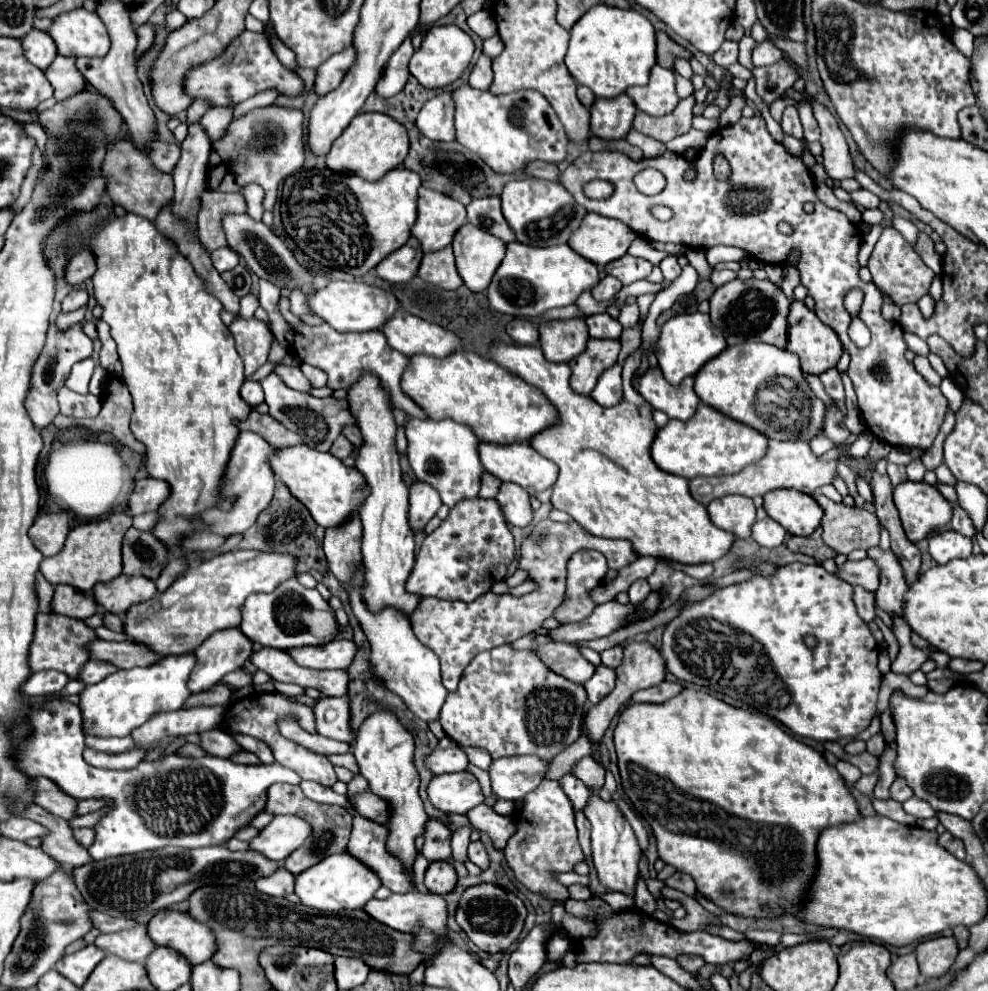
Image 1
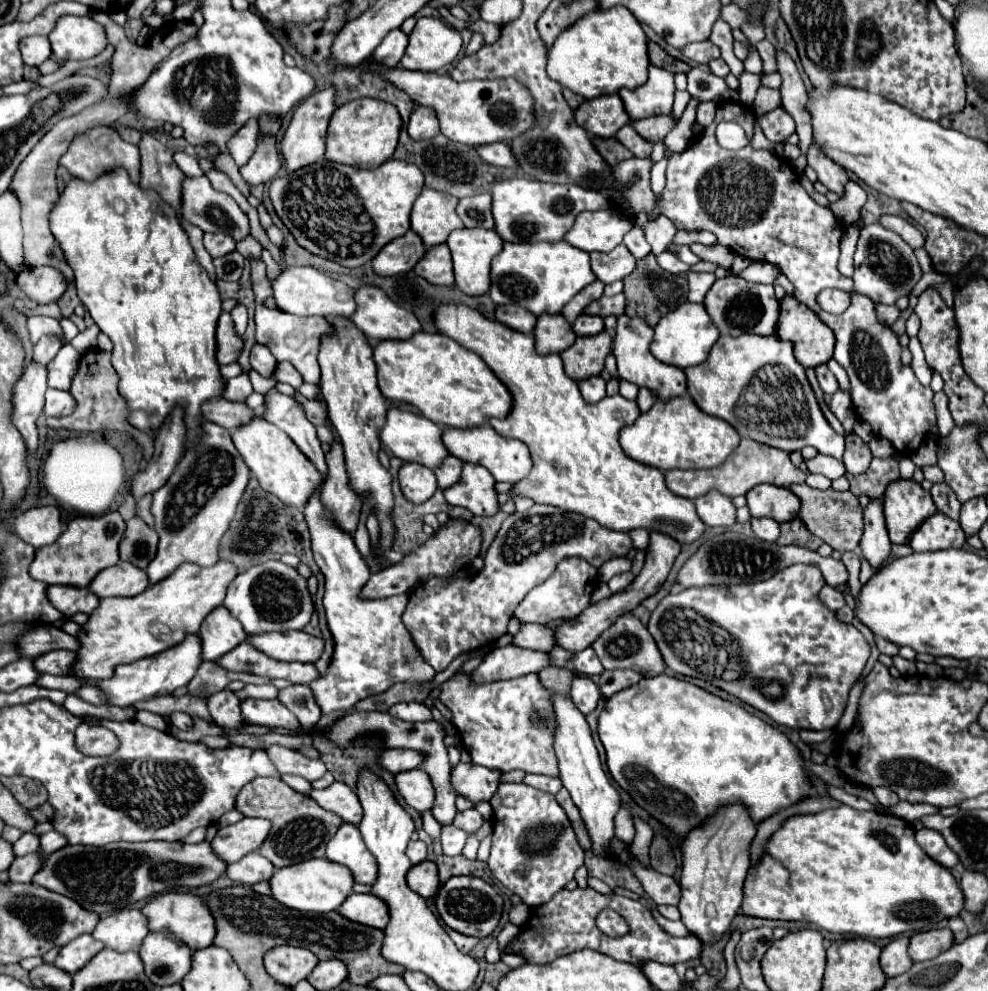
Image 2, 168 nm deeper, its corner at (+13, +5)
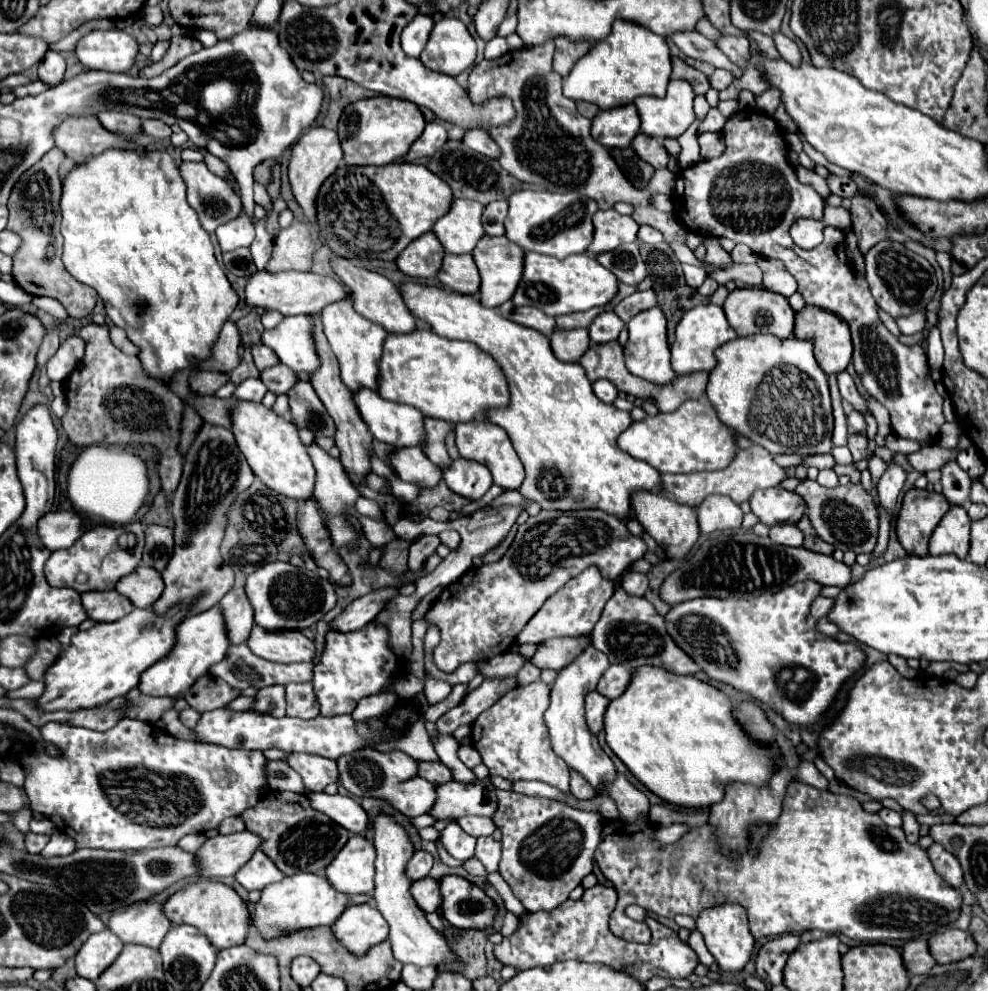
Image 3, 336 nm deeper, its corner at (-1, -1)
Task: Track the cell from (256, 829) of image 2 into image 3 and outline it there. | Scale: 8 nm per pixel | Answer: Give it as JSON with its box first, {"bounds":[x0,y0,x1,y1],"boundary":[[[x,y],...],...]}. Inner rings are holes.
{"bounds":[199,831,263,879],"boundary":[[[251,831],[217,835],[209,839],[199,851],[199,865],[203,865],[203,879],[207,877],[233,877],[243,863],[247,863],[255,849],[261,849],[263,839]]]}

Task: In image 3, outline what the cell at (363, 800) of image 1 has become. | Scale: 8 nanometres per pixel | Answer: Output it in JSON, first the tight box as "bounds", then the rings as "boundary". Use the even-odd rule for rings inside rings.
{"bounds":[307,793,369,833],"boundary":[[[311,793],[307,795],[313,809],[335,819],[339,825],[345,825],[351,833],[365,833],[369,825],[369,815],[365,809],[351,797],[345,795],[327,795],[327,793]]]}

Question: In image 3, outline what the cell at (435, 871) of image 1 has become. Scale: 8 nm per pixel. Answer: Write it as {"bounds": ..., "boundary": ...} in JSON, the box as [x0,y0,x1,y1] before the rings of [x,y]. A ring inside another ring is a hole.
{"bounds":[411,877,441,911],"boundary":[[[423,877],[411,885],[411,895],[417,901],[417,905],[425,911],[437,911],[441,907],[441,891],[439,891],[439,879]]]}

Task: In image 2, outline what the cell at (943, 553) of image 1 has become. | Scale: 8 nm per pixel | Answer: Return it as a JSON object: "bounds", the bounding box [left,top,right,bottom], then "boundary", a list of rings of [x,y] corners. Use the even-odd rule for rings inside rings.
{"bounds":[911,511,965,551],"boundary":[[[939,511],[925,519],[921,527],[911,537],[913,551],[937,551],[937,549],[961,549],[965,535],[959,527],[959,521],[941,515]]]}

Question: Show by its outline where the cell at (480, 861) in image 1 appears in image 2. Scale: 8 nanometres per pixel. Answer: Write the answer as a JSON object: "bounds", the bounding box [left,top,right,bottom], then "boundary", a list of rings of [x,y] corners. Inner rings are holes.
{"bounds":[441,825,467,855],"boundary":[[[441,825],[441,845],[443,845],[443,855],[461,855],[465,847],[467,833],[453,827],[453,825]]]}

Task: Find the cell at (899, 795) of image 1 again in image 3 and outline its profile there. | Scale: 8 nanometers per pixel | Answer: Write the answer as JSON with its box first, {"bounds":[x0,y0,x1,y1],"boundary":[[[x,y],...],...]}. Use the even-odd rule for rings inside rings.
{"bounds":[901,811,919,841],"boundary":[[[903,811],[901,817],[903,817],[903,831],[905,831],[907,839],[909,839],[909,841],[919,841],[919,823],[917,823],[915,813]]]}

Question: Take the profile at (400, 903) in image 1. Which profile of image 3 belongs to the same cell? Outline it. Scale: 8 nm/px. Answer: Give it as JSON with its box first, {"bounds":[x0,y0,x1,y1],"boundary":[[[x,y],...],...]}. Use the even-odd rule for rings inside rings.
{"bounds":[333,903,389,953],"boundary":[[[371,903],[347,907],[339,921],[335,921],[333,931],[347,949],[353,949],[353,953],[365,953],[371,945],[389,937],[387,921],[383,921],[383,915]]]}

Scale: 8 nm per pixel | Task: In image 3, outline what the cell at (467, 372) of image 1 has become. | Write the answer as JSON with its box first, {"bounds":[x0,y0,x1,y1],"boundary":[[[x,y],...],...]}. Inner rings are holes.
{"bounds":[379,329,511,425],"boundary":[[[417,329],[407,335],[393,335],[393,333],[387,335],[383,345],[383,357],[379,361],[379,395],[393,403],[415,405],[425,417],[443,419],[453,425],[485,417],[489,409],[507,407],[511,403],[511,393],[503,377],[503,371],[499,369],[499,365],[491,355],[487,355],[469,341],[451,341],[439,337],[433,331],[423,331],[423,329]]]}

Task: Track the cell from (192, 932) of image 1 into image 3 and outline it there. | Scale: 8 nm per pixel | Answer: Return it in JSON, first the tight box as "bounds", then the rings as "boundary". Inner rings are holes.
{"bounds":[163,881,249,949],"boundary":[[[197,881],[189,883],[175,895],[171,895],[163,905],[163,915],[173,925],[193,925],[203,933],[217,949],[227,949],[243,943],[243,937],[247,935],[247,921],[249,911],[245,901],[227,885],[217,881]]]}

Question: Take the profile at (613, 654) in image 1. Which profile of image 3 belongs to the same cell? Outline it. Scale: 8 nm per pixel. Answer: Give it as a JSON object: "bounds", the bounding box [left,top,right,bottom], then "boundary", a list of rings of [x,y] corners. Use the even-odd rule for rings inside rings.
{"bounds":[545,645,617,795],"boundary":[[[593,645],[587,647],[571,665],[567,665],[565,669],[559,671],[557,681],[551,687],[551,703],[549,709],[545,711],[545,721],[549,727],[549,735],[551,735],[551,745],[553,751],[579,775],[583,775],[587,779],[587,783],[595,789],[597,795],[605,793],[605,787],[609,783],[615,781],[617,771],[613,761],[607,757],[607,753],[601,749],[597,735],[591,733],[587,719],[585,719],[585,697],[587,693],[591,693],[599,679],[603,677],[603,673],[609,667],[609,659],[599,653]]]}

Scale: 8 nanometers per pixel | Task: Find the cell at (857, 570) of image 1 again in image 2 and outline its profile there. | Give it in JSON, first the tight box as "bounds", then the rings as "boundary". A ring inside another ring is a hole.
{"bounds":[675,533,849,587],"boundary":[[[719,533],[713,537],[705,537],[701,547],[685,561],[685,565],[679,569],[675,583],[681,587],[707,587],[707,585],[739,585],[739,583],[757,583],[773,577],[777,571],[795,565],[795,563],[805,563],[805,565],[815,565],[821,569],[823,579],[827,585],[843,585],[849,579],[849,573],[841,561],[835,561],[833,557],[821,557],[815,551],[803,549],[799,545],[779,545],[779,543],[769,543],[763,539],[757,539],[753,535],[745,533]]]}

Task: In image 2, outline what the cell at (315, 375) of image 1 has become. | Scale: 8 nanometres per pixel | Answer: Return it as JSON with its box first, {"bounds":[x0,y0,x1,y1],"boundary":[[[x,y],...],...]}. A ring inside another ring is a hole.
{"bounds":[273,361,303,389],"boundary":[[[285,361],[283,363],[277,363],[277,371],[275,371],[273,379],[275,381],[281,381],[281,383],[289,383],[295,389],[299,389],[301,383],[303,383],[299,371],[295,371],[295,367],[291,363],[285,363]]]}

